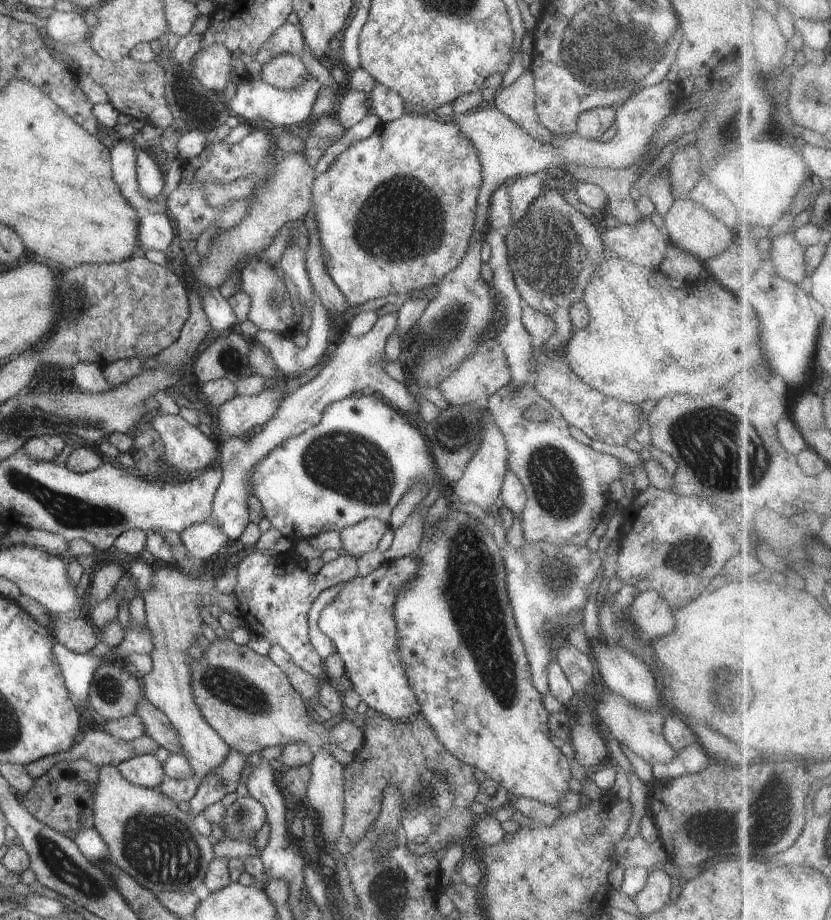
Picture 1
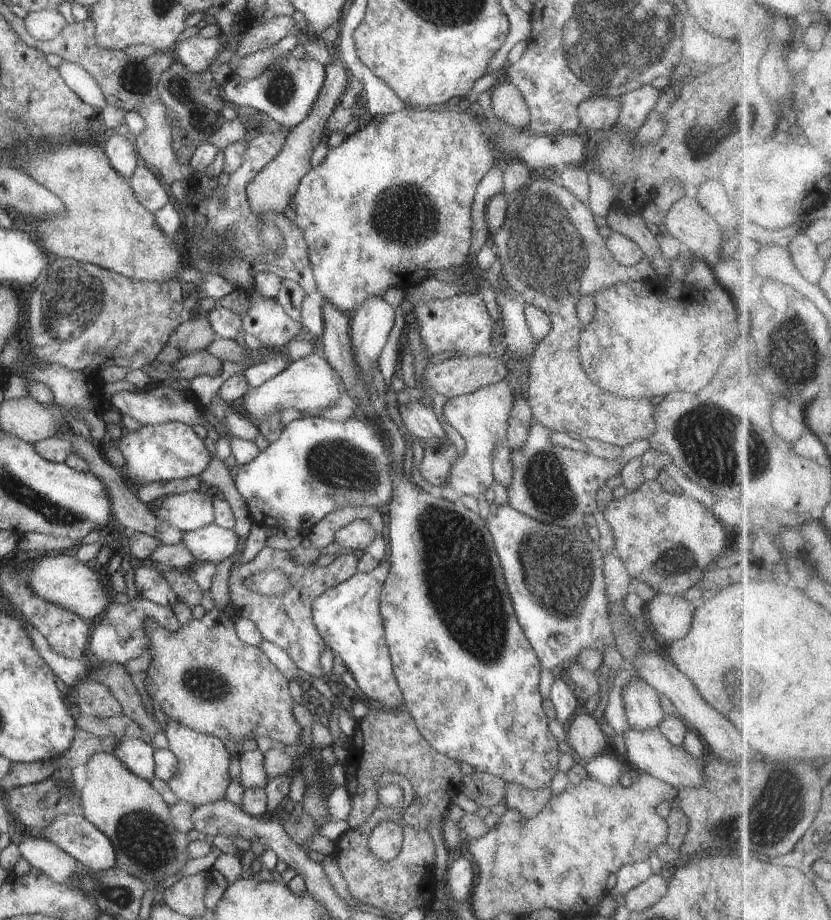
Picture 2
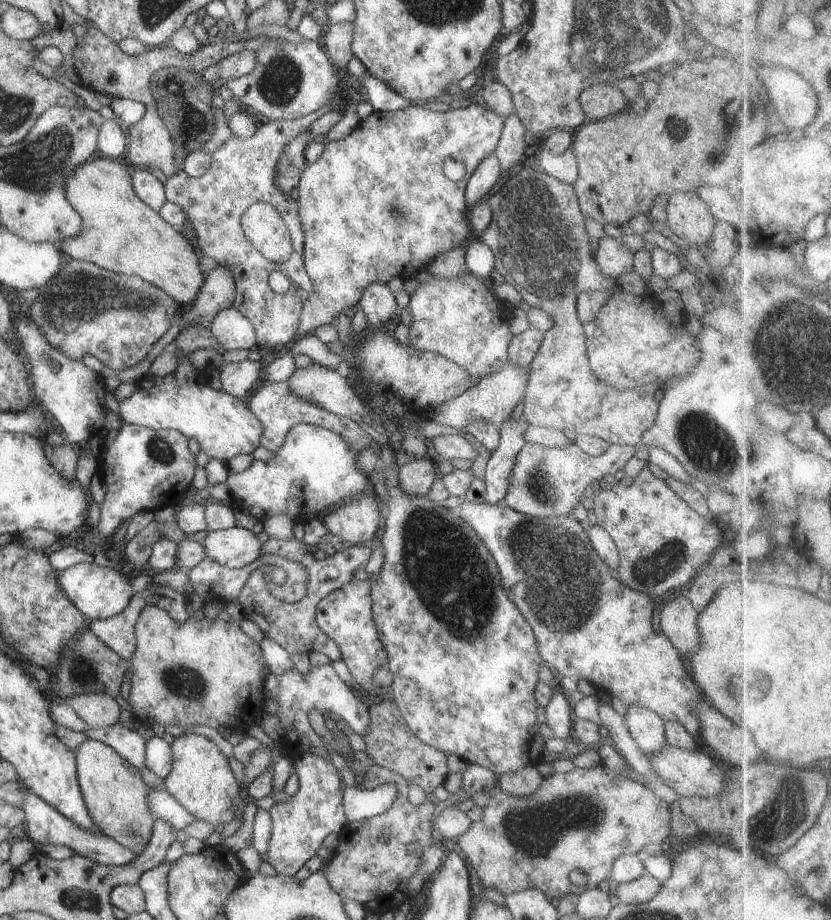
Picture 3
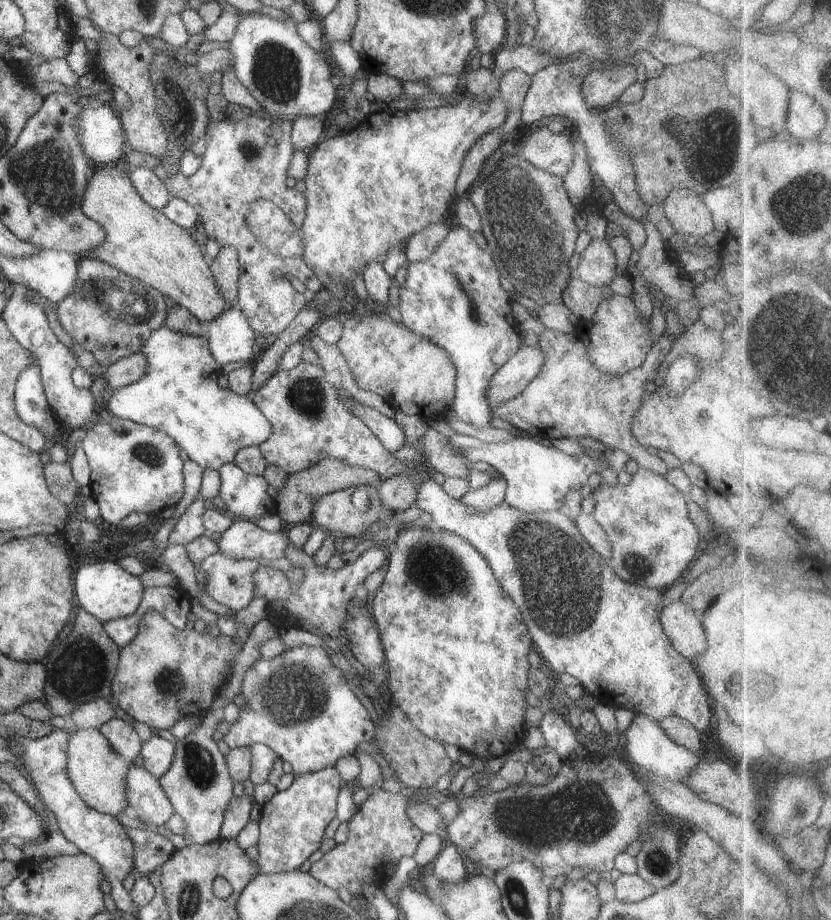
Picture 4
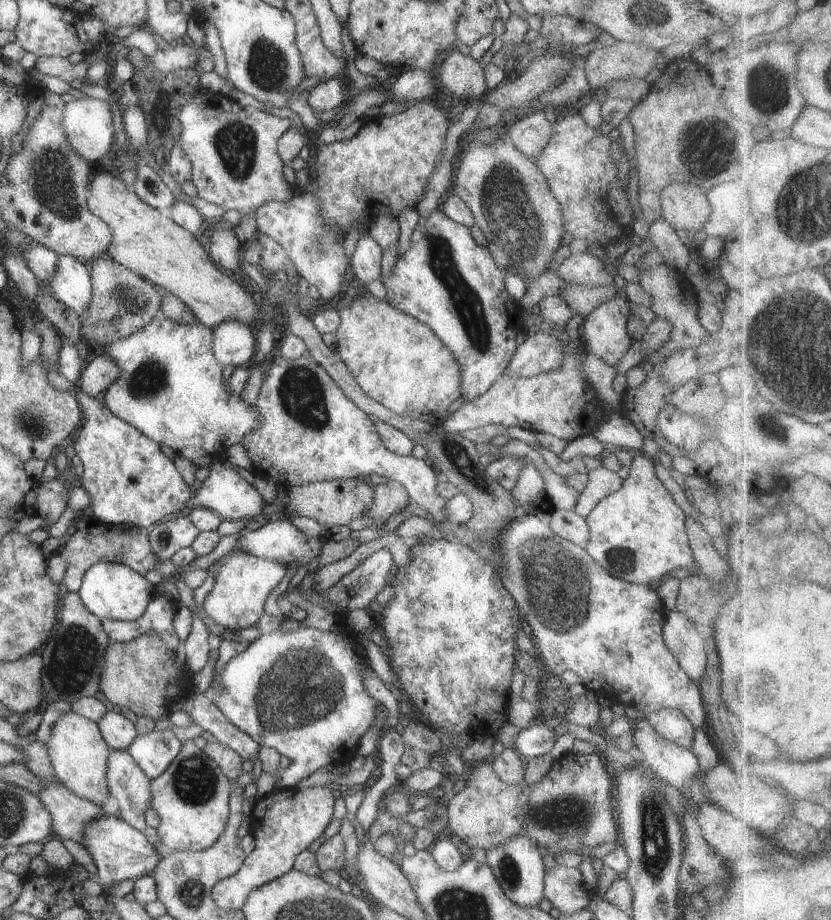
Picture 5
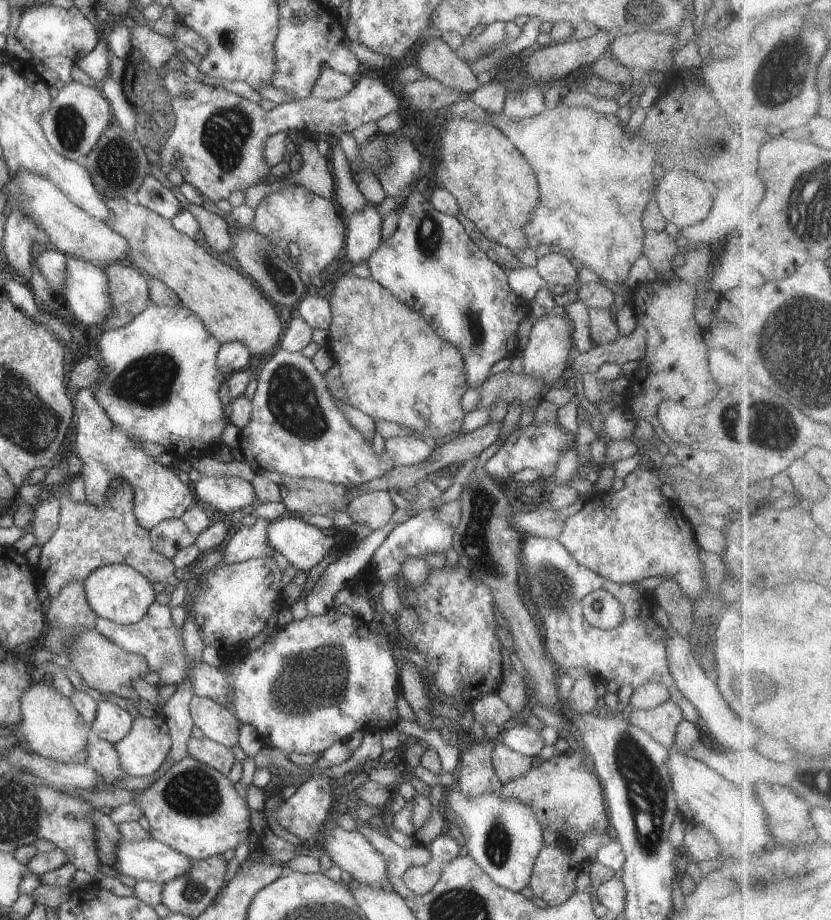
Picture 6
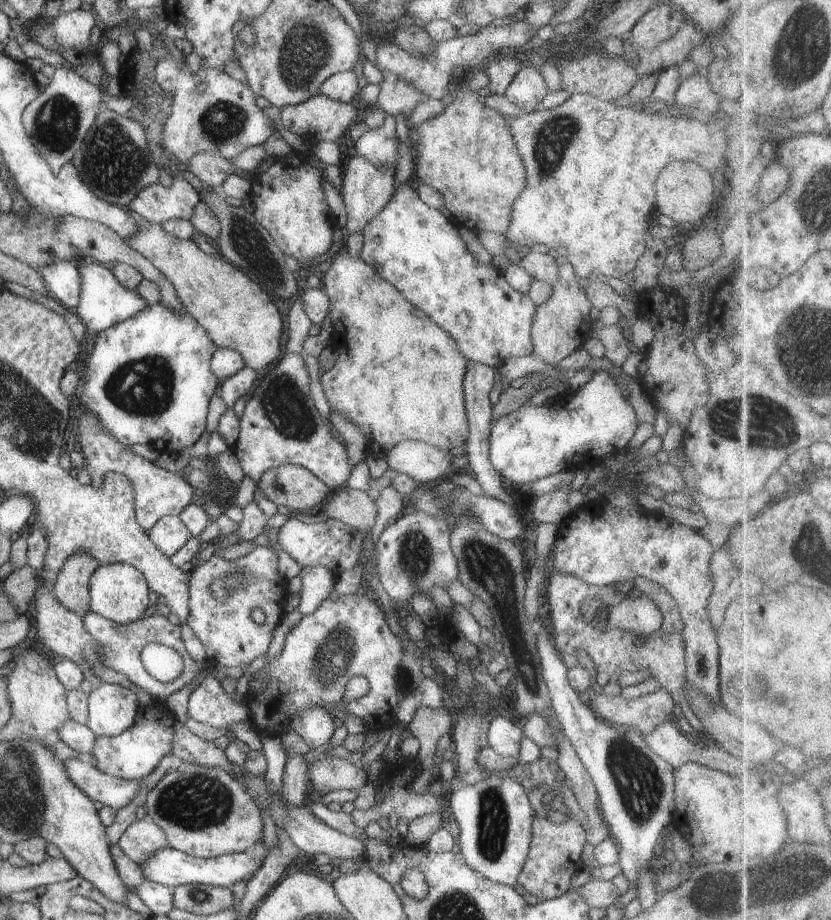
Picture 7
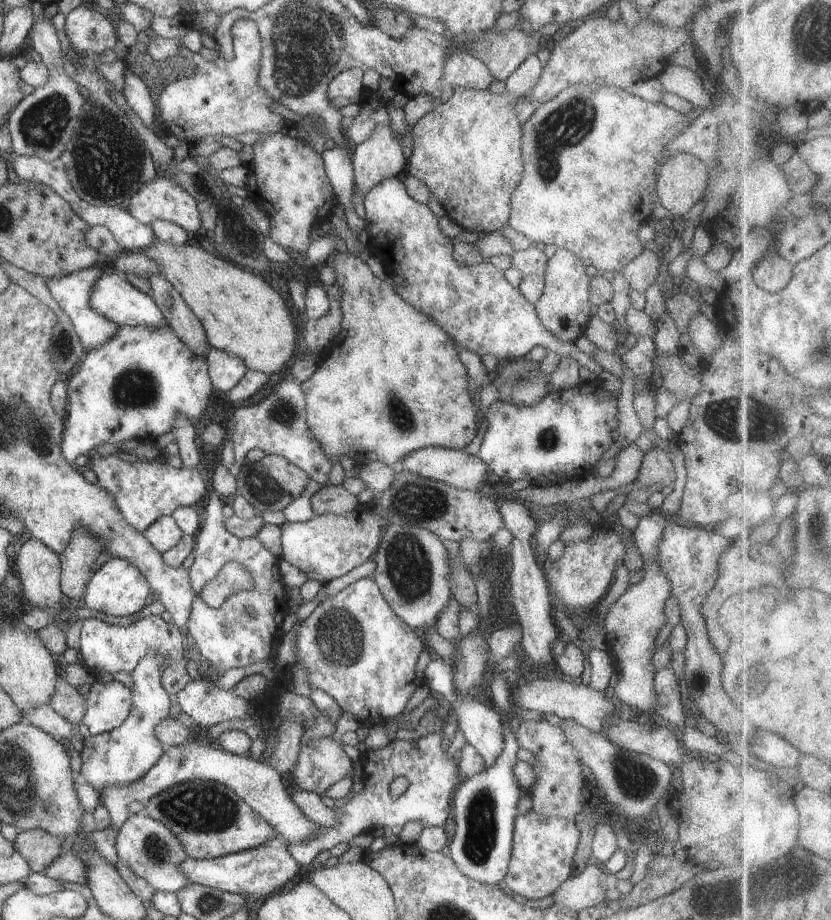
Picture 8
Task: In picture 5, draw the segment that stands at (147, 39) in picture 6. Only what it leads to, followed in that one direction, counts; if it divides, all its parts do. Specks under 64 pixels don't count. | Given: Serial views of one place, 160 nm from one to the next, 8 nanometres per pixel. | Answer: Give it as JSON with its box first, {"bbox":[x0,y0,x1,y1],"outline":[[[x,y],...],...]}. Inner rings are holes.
{"bbox":[150,43,198,72],"outline":[[[171,43],[163,45],[150,58],[154,68],[158,68],[162,72],[198,67],[198,52],[196,48],[185,44]]]}

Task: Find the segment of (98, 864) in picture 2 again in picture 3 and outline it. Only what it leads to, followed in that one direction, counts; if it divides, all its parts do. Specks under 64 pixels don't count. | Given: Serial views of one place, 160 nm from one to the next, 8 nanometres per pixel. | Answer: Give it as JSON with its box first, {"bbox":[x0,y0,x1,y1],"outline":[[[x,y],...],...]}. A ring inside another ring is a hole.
{"bbox":[18,779,138,866],"outline":[[[20,779],[18,780],[18,784],[20,784],[22,792],[24,792],[22,808],[25,813],[25,822],[28,823],[28,836],[30,836],[30,840],[43,845],[67,846],[74,850],[79,856],[86,856],[86,858],[90,858],[90,860],[94,860],[94,862],[98,862],[98,864],[104,864],[104,866],[128,864],[128,862],[132,862],[132,860],[138,856],[138,854],[132,852],[130,848],[121,846],[118,842],[115,842],[103,833],[92,834],[92,832],[90,832],[90,834],[88,834],[88,832],[82,830],[80,826],[76,828],[74,824],[68,822],[66,816],[62,816],[60,812],[54,809],[54,806],[50,806],[50,804],[44,802],[42,798],[36,796]]]}

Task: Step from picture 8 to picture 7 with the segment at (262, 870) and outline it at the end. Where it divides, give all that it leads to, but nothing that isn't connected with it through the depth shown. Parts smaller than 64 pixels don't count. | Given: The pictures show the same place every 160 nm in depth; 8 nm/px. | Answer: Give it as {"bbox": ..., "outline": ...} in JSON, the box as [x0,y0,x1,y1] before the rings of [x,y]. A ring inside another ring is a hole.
{"bbox":[141,808,277,888],"outline":[[[270,808],[262,813],[264,830],[264,840],[256,843],[250,849],[242,853],[232,853],[220,855],[211,859],[203,859],[200,857],[191,857],[185,852],[173,849],[172,847],[164,847],[150,855],[141,865],[141,871],[146,881],[154,881],[155,883],[176,888],[178,885],[185,884],[205,884],[219,887],[229,887],[240,882],[245,878],[251,878],[251,874],[261,867],[264,857],[270,852],[271,848],[277,841],[277,824],[273,821]]]}

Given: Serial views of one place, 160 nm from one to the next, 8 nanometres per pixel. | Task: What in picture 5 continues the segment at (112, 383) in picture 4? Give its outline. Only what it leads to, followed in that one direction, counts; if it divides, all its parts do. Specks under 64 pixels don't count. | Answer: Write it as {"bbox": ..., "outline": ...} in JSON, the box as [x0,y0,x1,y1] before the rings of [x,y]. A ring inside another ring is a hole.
{"bbox":[76,351,119,399],"outline":[[[104,351],[84,367],[76,388],[80,388],[89,397],[98,399],[113,382],[116,382],[119,374],[119,366]]]}

